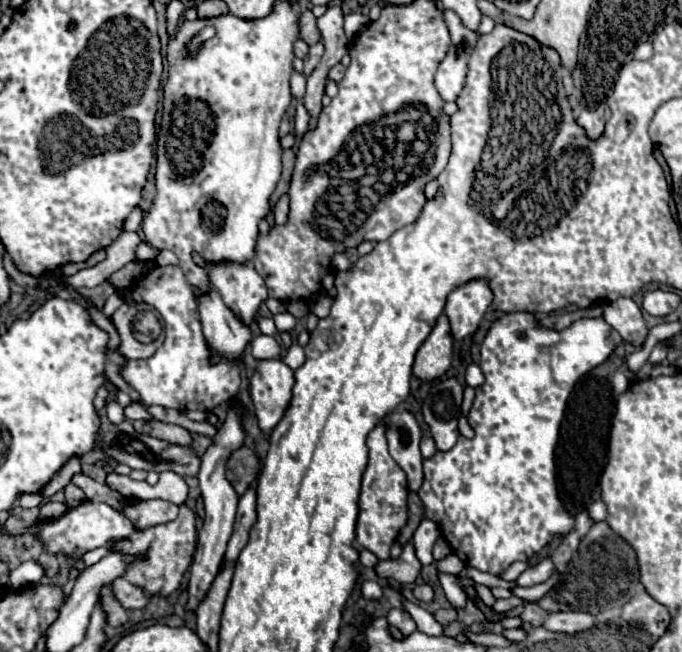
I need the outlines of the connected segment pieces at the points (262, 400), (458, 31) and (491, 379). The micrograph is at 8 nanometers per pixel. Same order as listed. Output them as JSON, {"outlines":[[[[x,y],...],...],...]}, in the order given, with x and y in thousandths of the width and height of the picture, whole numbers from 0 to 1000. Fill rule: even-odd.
{"outlines":[[[[411,551],[378,554],[367,584],[367,606],[384,664],[396,667],[402,652],[416,640],[431,594],[431,569]]],[[[651,14],[651,29],[660,44],[663,69],[657,84],[648,90],[639,112],[639,137],[651,155],[669,155],[672,143],[683,127],[686,90],[701,66],[701,51],[677,38],[674,26],[663,14]]],[[[751,480],[751,483],[739,483],[733,489],[727,489],[718,502],[718,508],[713,511],[713,520],[704,532],[704,566],[710,572],[710,587],[704,594],[698,594],[698,609],[692,618],[692,627],[686,633],[686,649],[695,658],[698,670],[695,673],[683,673],[683,670],[672,670],[669,686],[663,686],[660,692],[642,692],[636,701],[622,704],[622,738],[619,747],[613,750],[613,759],[625,778],[625,793],[630,799],[636,799],[651,827],[660,833],[660,839],[666,842],[666,848],[689,870],[698,870],[701,876],[713,876],[713,879],[724,879],[733,882],[739,873],[745,873],[745,867],[751,867],[754,860],[771,860],[777,857],[783,848],[789,848],[792,830],[806,830],[812,827],[812,821],[833,821],[842,811],[842,790],[836,784],[827,781],[821,762],[818,762],[818,744],[815,744],[815,710],[812,710],[812,692],[815,692],[815,679],[818,679],[818,664],[821,664],[821,649],[827,640],[827,627],[830,627],[830,615],[833,615],[836,600],[842,594],[842,587],[862,572],[868,563],[886,557],[891,551],[891,544],[900,538],[900,532],[912,526],[912,517],[906,517],[906,511],[900,511],[900,505],[894,505],[894,498],[889,498],[889,492],[880,489],[853,489],[845,492],[842,498],[836,498],[827,508],[809,508],[809,505],[798,505],[798,502],[786,502],[786,489],[777,480]],[[762,511],[771,511],[771,520],[762,520]]]]}

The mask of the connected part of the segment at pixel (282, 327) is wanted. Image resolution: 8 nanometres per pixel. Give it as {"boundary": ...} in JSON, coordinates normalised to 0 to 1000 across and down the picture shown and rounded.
{"boundary":[[[408,480],[408,483],[402,483],[402,492],[405,492],[408,508],[425,508],[434,498],[434,489],[425,480]]]}

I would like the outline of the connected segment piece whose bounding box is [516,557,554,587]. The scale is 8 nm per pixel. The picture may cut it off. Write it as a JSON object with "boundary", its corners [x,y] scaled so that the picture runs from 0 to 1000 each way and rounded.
{"boundary":[[[802,854],[787,867],[777,870],[777,873],[771,873],[757,888],[757,897],[762,897],[762,900],[780,900],[780,897],[789,897],[789,894],[798,894],[809,879],[812,879],[812,863],[809,863],[806,854]]]}

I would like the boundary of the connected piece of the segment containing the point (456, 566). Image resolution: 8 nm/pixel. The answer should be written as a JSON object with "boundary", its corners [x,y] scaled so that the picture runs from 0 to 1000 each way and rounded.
{"boundary":[[[660,848],[660,851],[654,851],[651,857],[645,857],[645,860],[642,860],[642,873],[645,873],[648,879],[672,882],[672,879],[677,876],[677,870],[680,870],[680,863],[677,863],[666,848]]]}

